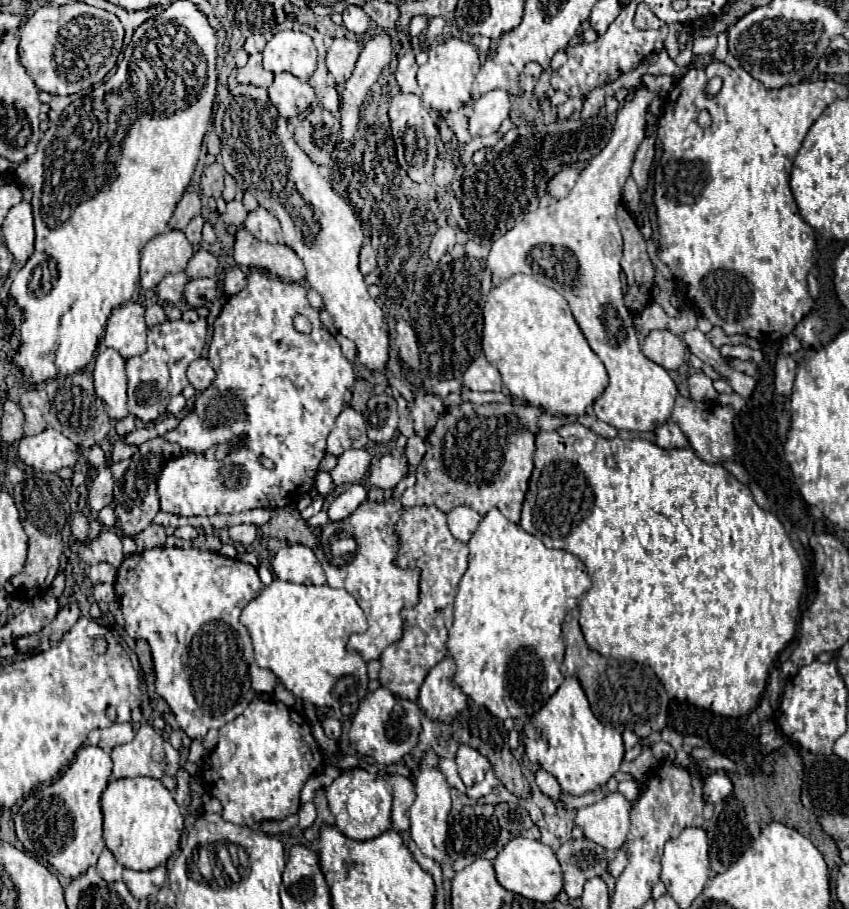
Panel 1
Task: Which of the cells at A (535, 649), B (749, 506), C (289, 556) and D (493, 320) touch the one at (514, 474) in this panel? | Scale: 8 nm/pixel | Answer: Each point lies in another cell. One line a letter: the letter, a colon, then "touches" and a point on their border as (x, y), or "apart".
A: touches (502, 514)
B: touches (530, 475)
C: apart
D: touches (537, 406)

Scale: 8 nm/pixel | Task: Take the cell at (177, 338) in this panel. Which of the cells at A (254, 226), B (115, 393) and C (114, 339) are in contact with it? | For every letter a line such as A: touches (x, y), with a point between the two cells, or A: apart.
A: apart
B: touches (127, 386)
C: touches (146, 346)

